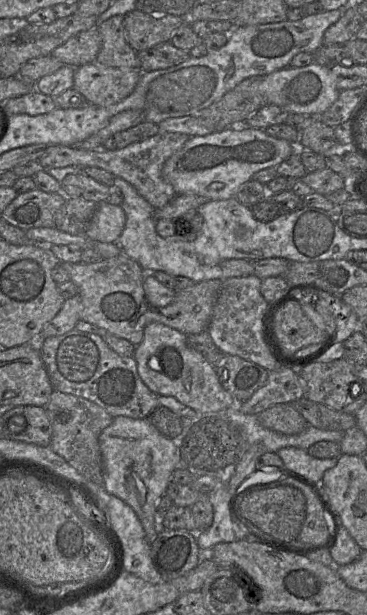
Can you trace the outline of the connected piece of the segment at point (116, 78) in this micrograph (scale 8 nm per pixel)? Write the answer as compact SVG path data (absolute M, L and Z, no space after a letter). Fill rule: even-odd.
M93 62L75 69L73 88L90 104L109 107L133 92L141 73L140 69L114 68Z

